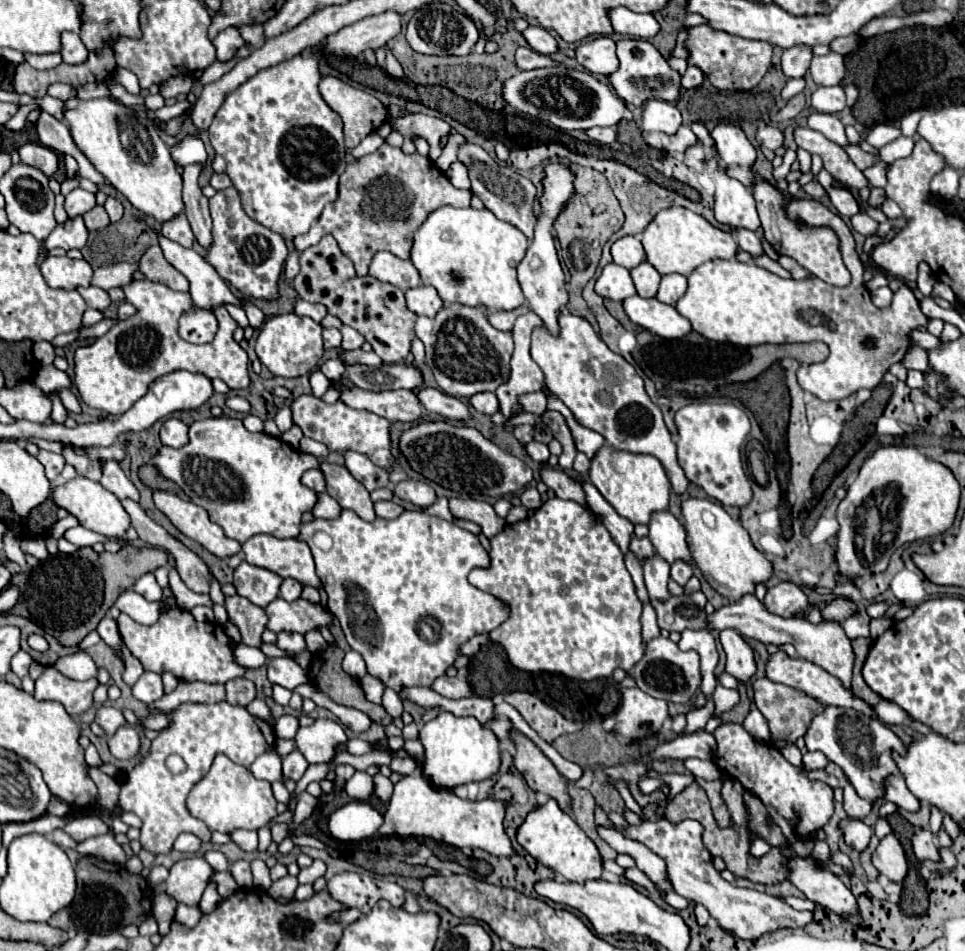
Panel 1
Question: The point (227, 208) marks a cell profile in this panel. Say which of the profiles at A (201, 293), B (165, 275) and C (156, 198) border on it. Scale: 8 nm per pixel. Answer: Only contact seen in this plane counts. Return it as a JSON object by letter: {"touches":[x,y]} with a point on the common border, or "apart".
{"A":{"touches":[221,277]},"B":"apart","C":"apart"}

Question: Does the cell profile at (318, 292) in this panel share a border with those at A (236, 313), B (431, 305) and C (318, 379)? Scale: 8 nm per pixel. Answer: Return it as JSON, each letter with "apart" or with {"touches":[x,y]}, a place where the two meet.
{"A":"apart","B":{"touches":[408,307]},"C":"apart"}

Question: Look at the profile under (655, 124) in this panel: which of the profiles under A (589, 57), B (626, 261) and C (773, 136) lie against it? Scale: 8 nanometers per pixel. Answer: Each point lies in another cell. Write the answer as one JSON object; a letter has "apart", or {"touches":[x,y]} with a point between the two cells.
{"A":"apart","B":"apart","C":"apart"}

